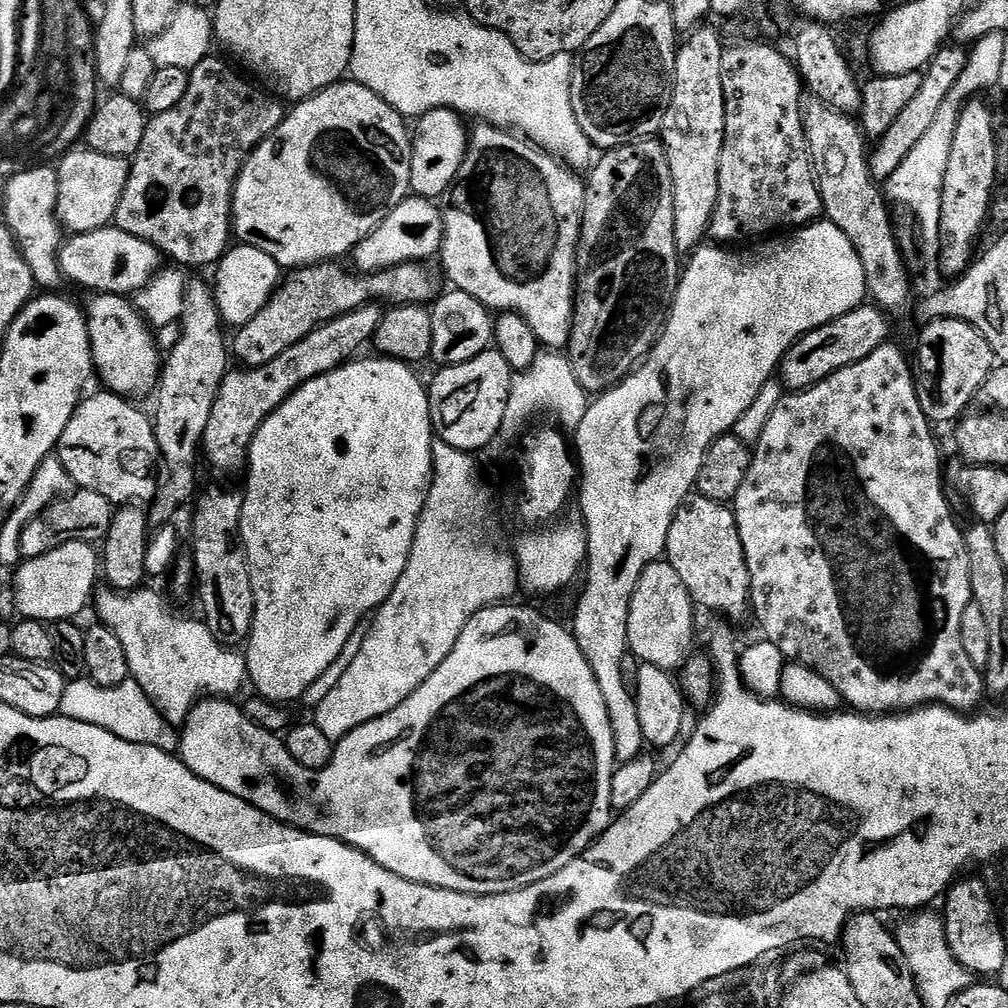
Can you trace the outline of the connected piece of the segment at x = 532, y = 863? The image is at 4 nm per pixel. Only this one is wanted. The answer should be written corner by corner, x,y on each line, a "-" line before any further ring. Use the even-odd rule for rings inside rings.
497,606
474,614
474,618
466,622
466,630
462,630
462,638
458,638
446,662
442,662
442,666
438,666
438,670
434,670
434,674
430,674
430,678
426,678
426,682
422,682
422,686
418,686
418,690
414,690
414,694
410,694
402,706
390,710
390,714
374,718
374,722
358,726
358,730
341,738
335,745
332,760
319,772
294,762
294,758
290,758
287,743
277,733
262,730
262,726
254,726
254,722
246,718
241,705
232,704
236,702
228,698
204,698
193,706
188,721
182,725
179,759
195,776
201,776
206,782
250,802
262,810
264,815
273,816
292,828
301,828
303,832
341,840
351,848
362,850
374,858
378,866
398,874
398,878
435,888
452,888
455,892
463,892
470,885
470,891
475,896
506,894
534,882
542,882
542,878
550,878
550,874
562,870
562,866
583,854
612,823
614,809
610,802
610,782
616,773
618,761
604,695
602,690
598,690
594,670
590,670
590,662
586,662
571,631
565,625
563,628
547,620
542,613
532,608
512,607

